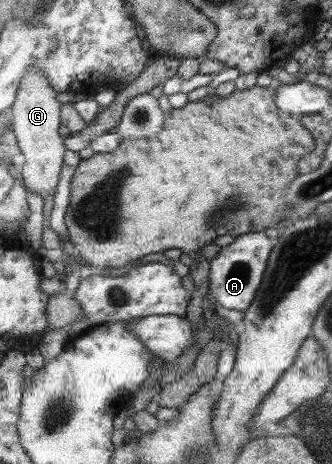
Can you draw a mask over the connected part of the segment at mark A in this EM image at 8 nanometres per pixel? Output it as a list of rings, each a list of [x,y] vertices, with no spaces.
[[[248,232],[235,237],[232,244],[220,247],[220,251],[209,262],[209,297],[224,309],[244,311],[251,305],[263,280],[268,258],[274,248],[273,238],[268,232]]]

